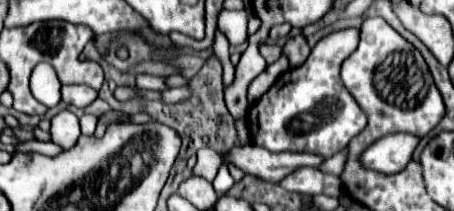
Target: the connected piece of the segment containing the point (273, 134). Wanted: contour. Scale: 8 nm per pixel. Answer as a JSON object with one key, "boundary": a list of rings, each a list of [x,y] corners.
{"boundary":[[[348,28],[332,32],[314,46],[302,66],[284,72],[270,90],[262,94],[258,106],[254,102],[246,114],[252,144],[270,152],[314,152],[324,158],[344,150],[368,124],[366,114],[340,82],[340,64],[356,50],[356,46],[358,30]]]}

